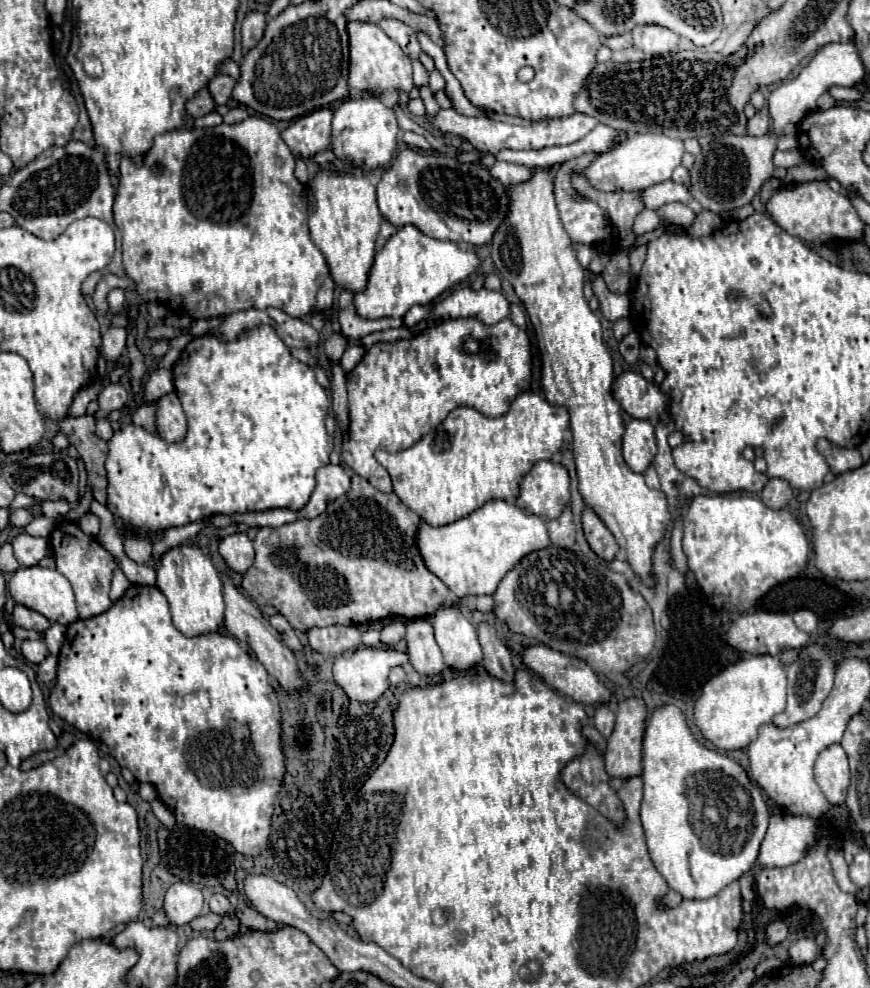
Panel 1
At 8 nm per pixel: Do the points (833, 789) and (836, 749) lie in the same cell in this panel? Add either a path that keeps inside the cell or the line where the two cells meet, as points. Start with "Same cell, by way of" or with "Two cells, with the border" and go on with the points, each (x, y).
Same cell, by way of (837, 782)

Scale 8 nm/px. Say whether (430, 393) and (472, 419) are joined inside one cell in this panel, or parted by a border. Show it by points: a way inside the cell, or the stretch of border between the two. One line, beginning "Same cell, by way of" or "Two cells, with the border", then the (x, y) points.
Two cells, with the border (424, 436), (434, 428), (437, 428), (454, 408), (459, 408), (460, 406), (475, 408), (480, 414), (495, 418), (503, 416), (508, 412), (510, 406)

